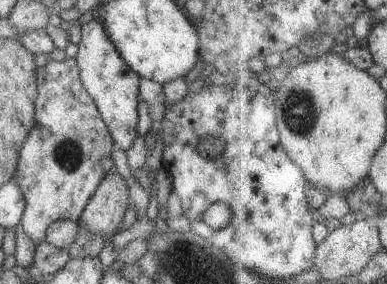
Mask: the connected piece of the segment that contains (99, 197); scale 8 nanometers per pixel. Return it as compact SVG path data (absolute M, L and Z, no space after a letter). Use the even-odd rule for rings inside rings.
M108 172L100 178L98 188L80 213L80 220L90 232L96 232L104 238L111 237L120 228L123 214L128 208L126 183L118 172Z

